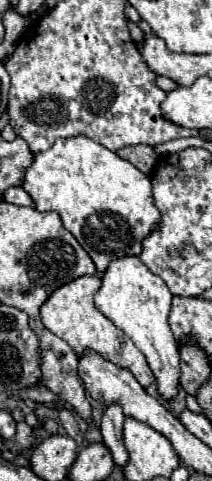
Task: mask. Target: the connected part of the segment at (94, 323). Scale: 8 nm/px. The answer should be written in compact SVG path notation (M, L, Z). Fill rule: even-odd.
M83 275L75 281L65 283L63 287L55 289L55 293L51 293L51 297L47 297L47 301L41 305L39 313L41 313L41 321L43 325L55 333L57 337L61 337L63 341L67 341L71 345L71 349L81 355L85 349L93 349L97 351L101 357L105 357L107 361L119 365L121 369L127 369L135 375L135 379L139 381L139 385L143 385L143 389L147 389L149 385L155 383L153 373L149 371L147 359L143 357L143 353L133 345L133 341L119 329L115 327L95 305L93 305L93 295L101 285L101 277L99 275Z

